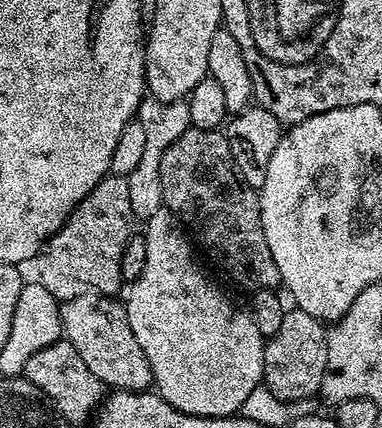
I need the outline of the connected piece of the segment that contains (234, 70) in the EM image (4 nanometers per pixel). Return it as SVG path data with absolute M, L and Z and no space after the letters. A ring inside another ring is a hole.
M225 29L213 33L213 41L209 41L208 76L221 85L228 112L243 111L240 115L232 114L225 124L225 134L229 141L229 149L233 161L237 161L237 169L241 169L241 177L256 189L265 185L265 173L269 169L269 157L273 157L273 149L277 149L279 140L285 131L277 117L269 113L269 109L258 105L250 105L253 99L253 81L249 77L249 65L245 65L245 57L241 57L241 45L233 41L233 33Z

